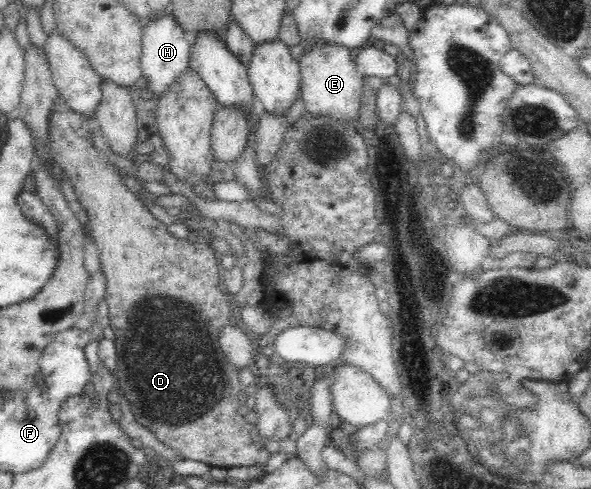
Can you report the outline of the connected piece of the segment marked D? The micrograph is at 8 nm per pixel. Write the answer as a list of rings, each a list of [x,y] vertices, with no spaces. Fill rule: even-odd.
[[[59,97],[54,103],[52,115],[49,118],[48,141],[50,142],[50,152],[53,154],[54,161],[56,161],[68,175],[83,209],[87,212],[88,223],[92,228],[91,236],[95,240],[99,252],[100,271],[105,274],[107,284],[104,299],[109,306],[108,318],[104,323],[110,326],[115,333],[116,369],[113,371],[113,374],[119,394],[129,402],[135,421],[149,429],[161,443],[164,443],[167,447],[176,451],[178,455],[182,455],[184,459],[202,461],[203,463],[207,463],[208,466],[224,468],[235,466],[264,466],[271,453],[265,448],[265,441],[259,437],[256,425],[247,422],[247,420],[238,413],[240,407],[238,396],[244,391],[245,387],[241,387],[241,383],[239,383],[240,370],[233,367],[233,364],[231,364],[226,358],[226,355],[222,352],[219,344],[221,329],[231,323],[232,310],[234,308],[225,291],[219,286],[219,260],[215,259],[215,253],[212,249],[207,249],[205,245],[194,242],[184,235],[174,236],[171,230],[167,229],[165,224],[153,217],[145,207],[146,203],[137,198],[135,193],[130,192],[127,186],[121,182],[119,171],[117,171],[115,166],[107,162],[105,157],[102,157],[101,153],[91,145],[89,142],[89,135],[91,135],[91,131],[88,129],[89,121],[91,121],[91,117],[87,118],[87,116],[83,116],[83,114],[77,114],[77,112],[71,110],[69,105]]]

